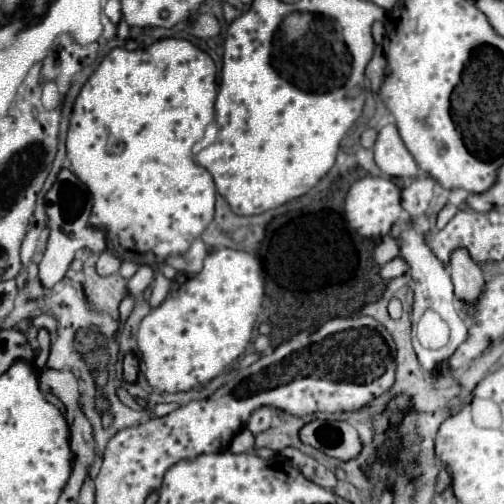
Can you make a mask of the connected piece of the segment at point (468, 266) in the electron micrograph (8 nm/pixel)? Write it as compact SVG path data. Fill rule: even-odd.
M455 249L451 253L449 269L451 269L453 287L455 287L455 297L461 301L473 303L485 285L481 267L471 259L467 249Z

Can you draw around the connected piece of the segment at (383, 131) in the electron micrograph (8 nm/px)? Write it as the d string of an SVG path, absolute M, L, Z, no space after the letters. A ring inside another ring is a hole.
M393 123L379 129L373 151L375 151L375 163L385 175L409 177L409 179L419 175L419 167L411 157L411 153L407 151L407 147L403 145L403 139L399 137L399 131Z

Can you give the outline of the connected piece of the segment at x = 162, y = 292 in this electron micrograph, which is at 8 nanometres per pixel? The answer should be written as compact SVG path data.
M153 265L153 269L155 269L155 283L153 283L153 289L151 289L149 305L151 307L157 307L167 297L167 291L169 291L171 281L167 277L163 277L163 273L159 271L159 265Z

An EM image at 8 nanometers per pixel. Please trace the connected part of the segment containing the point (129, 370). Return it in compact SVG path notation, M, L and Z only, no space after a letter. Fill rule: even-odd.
M129 353L123 359L123 377L127 383L137 383L137 375L139 375L139 361Z

